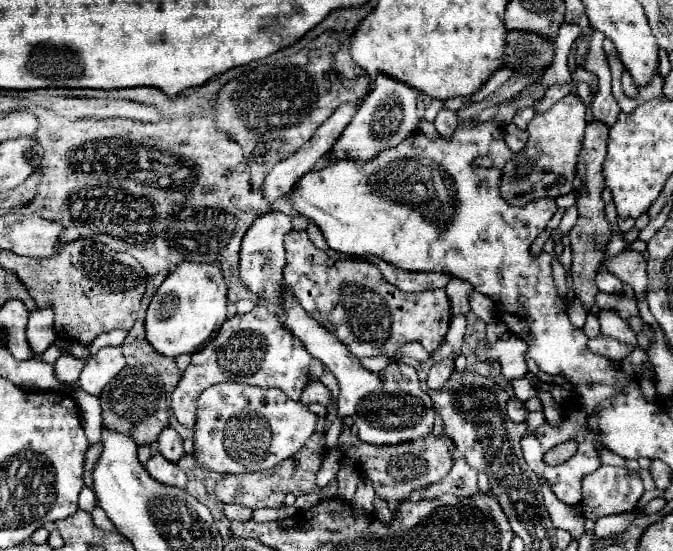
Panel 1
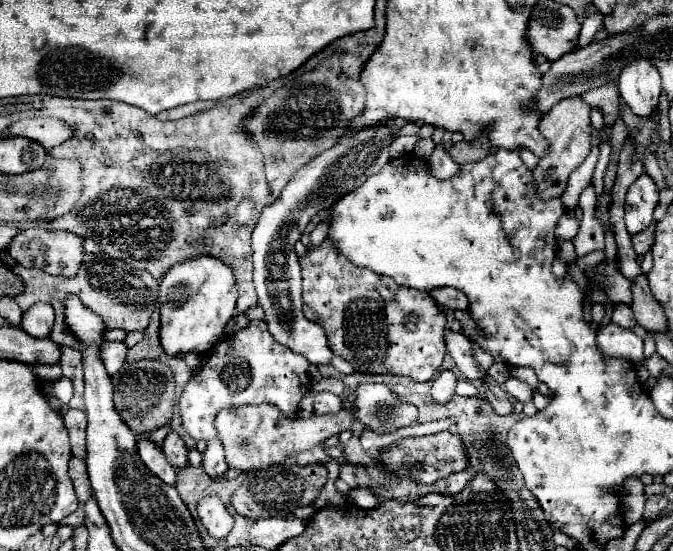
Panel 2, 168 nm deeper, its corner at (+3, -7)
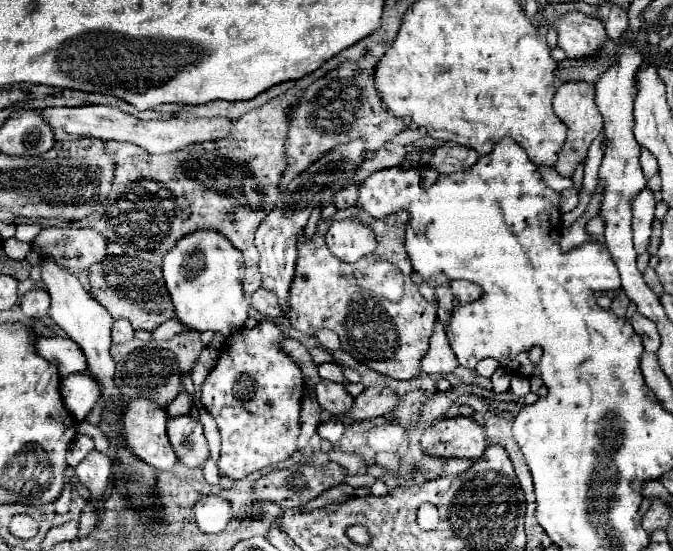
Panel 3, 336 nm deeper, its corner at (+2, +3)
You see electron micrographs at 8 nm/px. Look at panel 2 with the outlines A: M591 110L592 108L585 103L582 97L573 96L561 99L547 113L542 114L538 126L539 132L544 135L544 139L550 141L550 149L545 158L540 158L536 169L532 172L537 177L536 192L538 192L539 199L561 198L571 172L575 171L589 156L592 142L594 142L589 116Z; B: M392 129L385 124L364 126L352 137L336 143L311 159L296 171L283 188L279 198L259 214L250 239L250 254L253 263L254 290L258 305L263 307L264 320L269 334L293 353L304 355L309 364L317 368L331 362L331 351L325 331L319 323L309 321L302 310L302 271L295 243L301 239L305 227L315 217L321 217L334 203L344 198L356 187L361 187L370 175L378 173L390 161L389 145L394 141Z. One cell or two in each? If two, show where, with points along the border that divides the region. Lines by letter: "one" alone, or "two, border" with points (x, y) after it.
A: one
B: one

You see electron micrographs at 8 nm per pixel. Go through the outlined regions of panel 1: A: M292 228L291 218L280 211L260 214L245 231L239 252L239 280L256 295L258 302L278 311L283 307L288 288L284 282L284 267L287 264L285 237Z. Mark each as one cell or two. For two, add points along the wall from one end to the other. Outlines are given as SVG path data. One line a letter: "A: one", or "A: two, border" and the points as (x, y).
A: one

